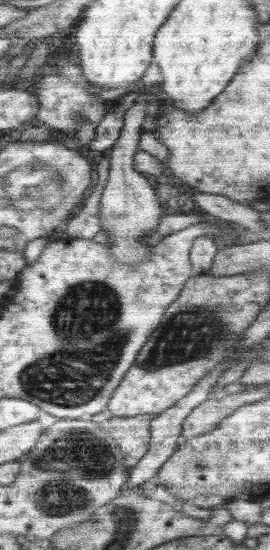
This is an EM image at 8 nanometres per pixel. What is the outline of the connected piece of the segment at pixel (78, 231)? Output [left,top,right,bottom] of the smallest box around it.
[60,148,112,239]

